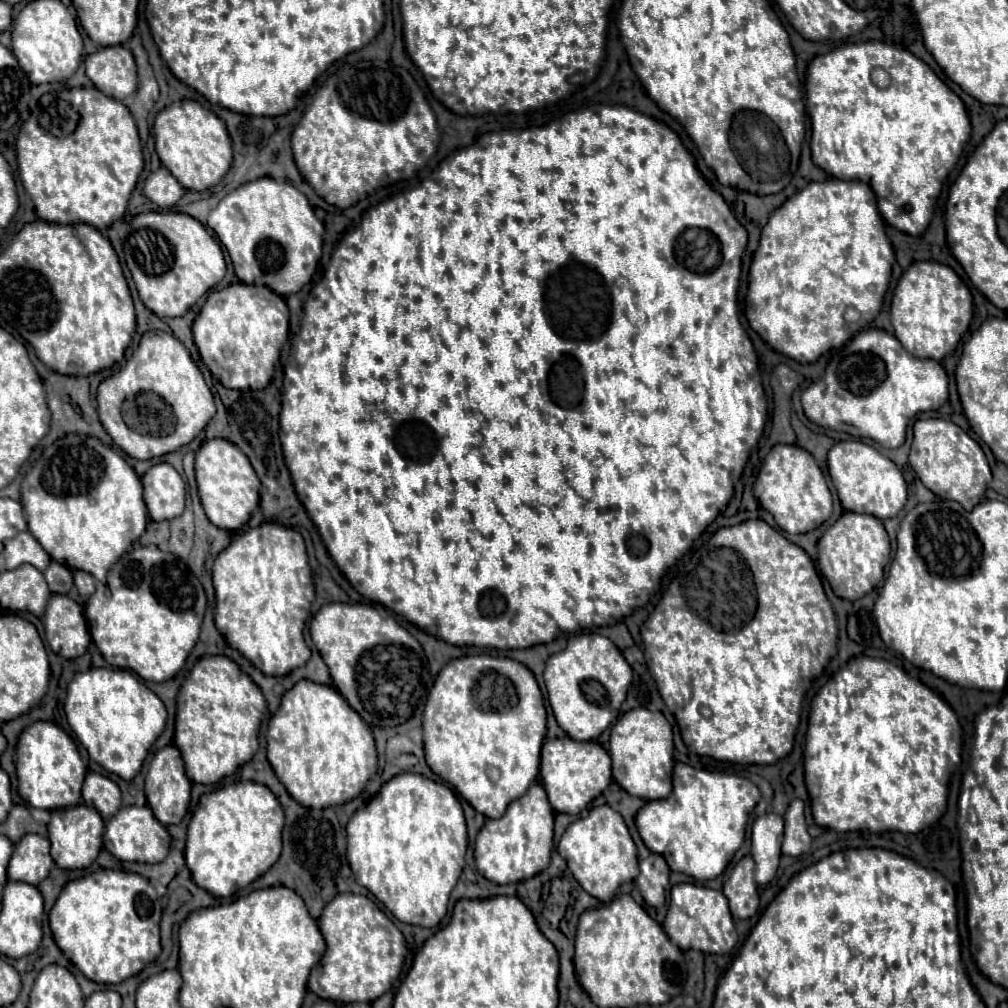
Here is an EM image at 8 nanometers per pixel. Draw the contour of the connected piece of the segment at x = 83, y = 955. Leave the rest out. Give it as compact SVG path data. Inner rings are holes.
M98 869L88 877L70 881L62 889L60 897L56 899L48 915L54 941L64 953L64 957L68 957L84 977L96 983L120 983L128 977L134 977L162 953L160 917L162 917L160 897L156 889L150 885L150 881L136 873L114 869Z

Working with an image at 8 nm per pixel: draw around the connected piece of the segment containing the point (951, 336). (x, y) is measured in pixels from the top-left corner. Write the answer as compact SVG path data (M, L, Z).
M916 261L904 271L894 289L890 321L896 339L910 355L918 359L942 361L956 349L958 341L970 327L972 295L948 265Z

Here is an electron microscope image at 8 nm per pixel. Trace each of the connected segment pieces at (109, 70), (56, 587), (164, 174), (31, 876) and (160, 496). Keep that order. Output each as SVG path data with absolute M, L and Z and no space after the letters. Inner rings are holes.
M124 45L102 47L86 57L86 75L104 95L122 101L136 91L136 65Z
M52 561L48 565L48 569L44 571L44 577L46 577L46 583L50 587L52 593L58 593L58 595L66 595L72 587L74 587L74 581L72 581L72 571L66 569L64 565Z
M160 167L158 171L154 171L144 185L144 195L154 201L158 207L168 209L174 203L178 203L178 199L184 195L182 185L172 177L172 173L166 167Z
M24 835L14 847L8 865L8 879L38 885L48 877L52 865L54 861L50 857L50 841L42 835Z
M158 463L142 477L144 501L152 521L170 521L184 511L184 481L168 463Z

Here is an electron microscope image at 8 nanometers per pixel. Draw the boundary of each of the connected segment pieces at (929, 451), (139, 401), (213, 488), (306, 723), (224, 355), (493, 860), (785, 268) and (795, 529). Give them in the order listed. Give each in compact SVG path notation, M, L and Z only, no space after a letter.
M944 419L916 421L914 441L910 449L910 467L934 495L958 501L966 511L974 509L992 479L986 455L980 445L958 425Z
M148 331L142 335L142 341L134 355L128 359L122 371L108 377L98 387L98 415L106 429L106 433L112 437L112 441L130 457L146 461L154 457L162 457L166 453L172 453L180 449L182 445L188 445L214 417L214 397L210 389L204 383L204 377L196 363L192 361L186 347L170 333L162 331Z
M210 439L196 453L194 471L198 495L210 523L226 531L236 531L242 525L246 525L252 511L258 507L258 489L260 489L260 479L256 477L248 457L226 439Z
M298 681L286 691L278 713L268 723L266 741L268 761L276 777L304 807L326 809L348 803L362 793L378 769L370 727L332 685Z
M232 283L208 295L194 321L194 343L204 365L228 389L260 391L266 389L280 349L288 339L288 307L282 297L266 287Z
M534 783L526 795L512 801L500 819L488 819L480 829L474 847L476 869L492 883L506 885L530 879L550 865L554 842L554 811L550 809L546 791Z
M840 179L810 183L778 207L762 229L760 245L750 265L746 319L774 351L798 363L814 363L822 353L842 347L854 331L876 319L890 281L892 263L894 249L884 233L876 197L866 183Z
M774 445L766 455L754 483L754 495L760 505L772 513L774 521L786 533L808 533L820 527L832 513L832 495L814 457L796 445Z

